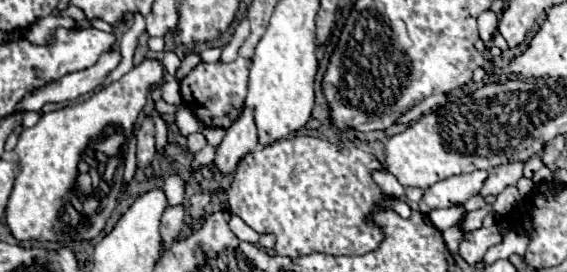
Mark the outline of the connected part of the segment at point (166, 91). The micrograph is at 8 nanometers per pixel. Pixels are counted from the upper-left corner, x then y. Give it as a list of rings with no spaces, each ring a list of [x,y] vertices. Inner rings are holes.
[[[169,80],[161,86],[161,96],[167,104],[179,104],[181,102],[181,92],[179,92],[179,82],[177,80]]]

